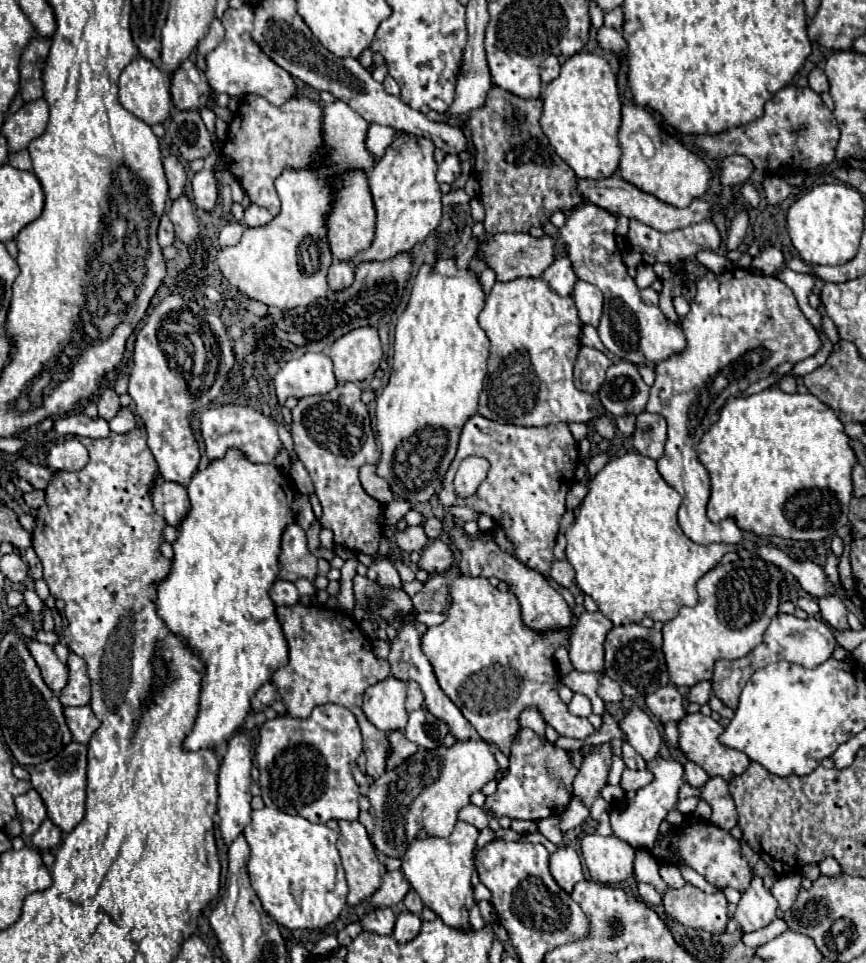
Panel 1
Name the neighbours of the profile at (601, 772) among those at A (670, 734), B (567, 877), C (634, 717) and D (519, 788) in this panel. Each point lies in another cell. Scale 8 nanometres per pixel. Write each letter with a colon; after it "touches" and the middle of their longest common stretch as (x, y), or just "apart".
A: apart
B: apart
C: apart
D: touches (573, 782)

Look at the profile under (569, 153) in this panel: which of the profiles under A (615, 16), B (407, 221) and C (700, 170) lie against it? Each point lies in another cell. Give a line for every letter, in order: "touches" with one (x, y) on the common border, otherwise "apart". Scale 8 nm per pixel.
A: apart
B: apart
C: touches (617, 139)

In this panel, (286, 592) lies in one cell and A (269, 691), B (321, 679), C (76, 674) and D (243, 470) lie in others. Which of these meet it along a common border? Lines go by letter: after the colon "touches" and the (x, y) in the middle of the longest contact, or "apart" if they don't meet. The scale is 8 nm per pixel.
A: apart
B: touches (286, 605)
C: apart
D: touches (269, 594)

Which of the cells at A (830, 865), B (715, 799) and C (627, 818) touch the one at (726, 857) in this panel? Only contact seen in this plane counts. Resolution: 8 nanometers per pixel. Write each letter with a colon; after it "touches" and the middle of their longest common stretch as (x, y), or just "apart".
A: apart
B: touches (718, 826)
C: touches (655, 841)

